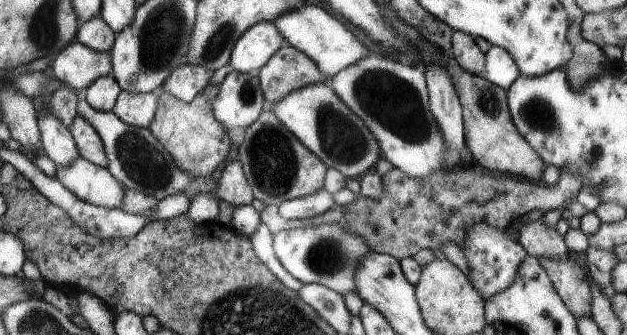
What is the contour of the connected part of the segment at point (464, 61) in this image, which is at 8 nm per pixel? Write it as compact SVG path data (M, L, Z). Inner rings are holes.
M453 31L451 36L450 54L470 74L482 74L485 69L485 52L477 45L477 40L471 34Z

